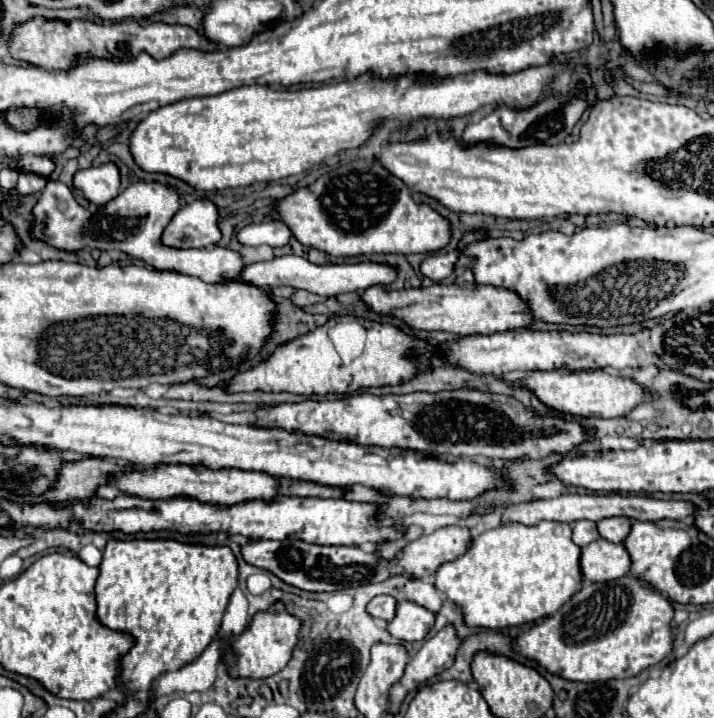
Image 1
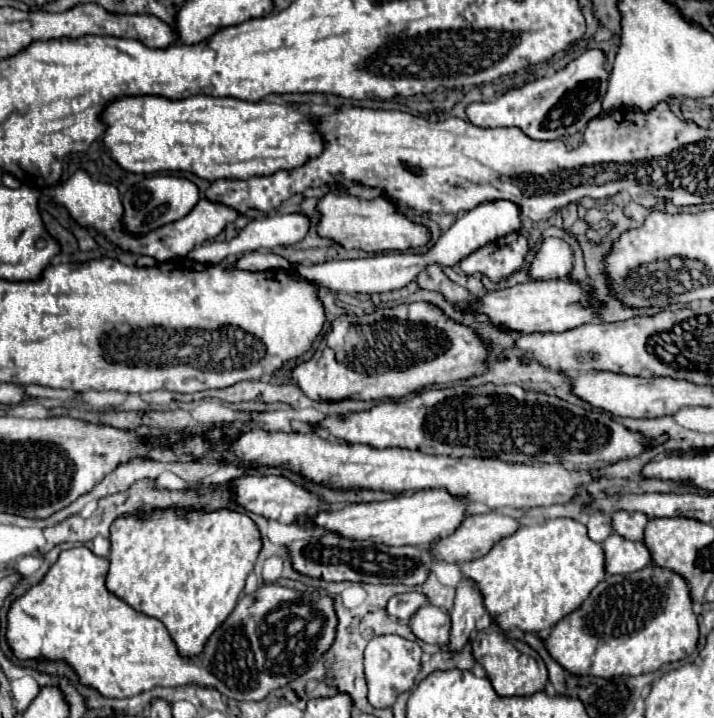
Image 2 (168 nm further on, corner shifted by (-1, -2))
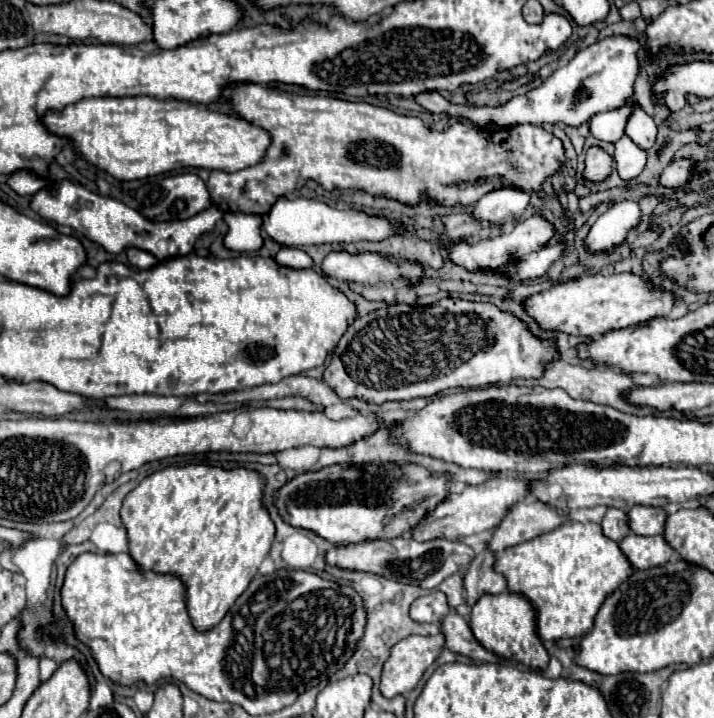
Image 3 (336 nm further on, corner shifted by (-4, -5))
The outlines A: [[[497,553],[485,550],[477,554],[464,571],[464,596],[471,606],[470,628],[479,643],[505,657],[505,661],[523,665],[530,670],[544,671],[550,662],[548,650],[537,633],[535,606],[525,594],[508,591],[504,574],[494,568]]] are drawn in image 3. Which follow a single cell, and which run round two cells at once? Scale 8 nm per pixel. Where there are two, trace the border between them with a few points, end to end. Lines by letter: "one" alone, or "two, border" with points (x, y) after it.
A: two, border (507, 591), (499, 593), (484, 592), (470, 605)

